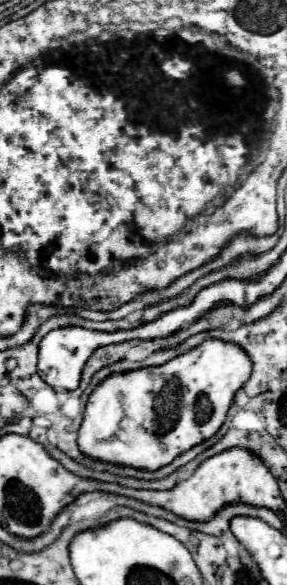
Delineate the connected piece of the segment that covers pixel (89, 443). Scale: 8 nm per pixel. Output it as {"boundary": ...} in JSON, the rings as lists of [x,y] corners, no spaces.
{"boundary":[[[210,339],[194,351],[180,355],[162,367],[112,375],[94,389],[86,403],[84,421],[78,431],[78,447],[84,455],[98,461],[144,471],[158,471],[160,467],[172,463],[184,451],[204,443],[206,439],[218,433],[234,401],[236,391],[244,387],[250,377],[250,371],[252,363],[246,353],[238,349],[238,345],[224,343],[220,339]]]}

